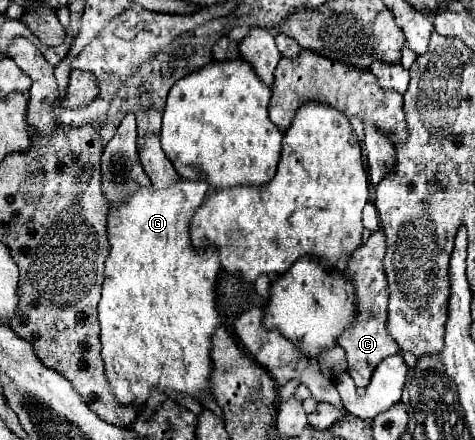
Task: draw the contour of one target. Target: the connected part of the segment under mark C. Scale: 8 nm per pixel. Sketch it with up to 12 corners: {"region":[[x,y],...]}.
{"region":[[372,232],[344,270],[356,318],[342,332],[348,374],[368,386],[400,348],[386,330],[386,236]]}

